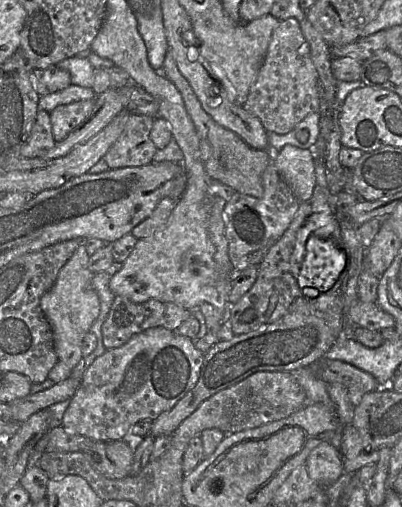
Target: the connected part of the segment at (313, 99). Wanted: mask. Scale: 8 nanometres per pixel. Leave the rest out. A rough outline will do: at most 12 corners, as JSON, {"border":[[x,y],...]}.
{"border":[[299,21],[273,31],[243,108],[284,135],[320,113]]}

